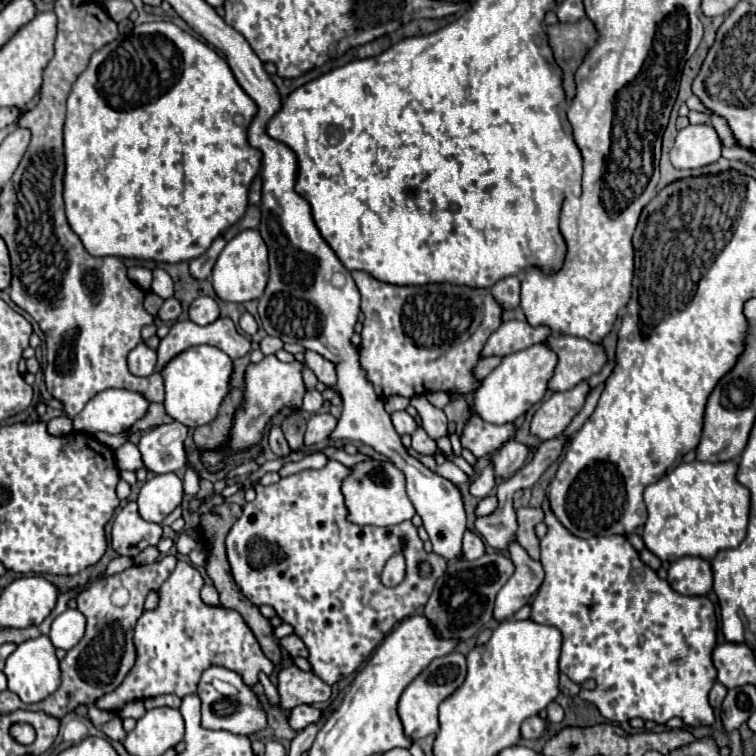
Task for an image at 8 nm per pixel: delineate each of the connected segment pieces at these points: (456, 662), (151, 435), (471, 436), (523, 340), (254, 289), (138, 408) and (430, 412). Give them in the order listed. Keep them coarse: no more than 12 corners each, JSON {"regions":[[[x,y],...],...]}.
{"regions":[[[460,652],[434,658],[402,692],[414,742],[436,734],[438,706],[466,678]],[[180,422],[144,432],[144,466],[156,474],[186,466],[188,428]],[[472,414],[460,436],[476,458],[512,438],[512,424],[488,424]],[[518,320],[502,326],[484,344],[480,358],[530,348],[550,334]],[[244,230],[220,252],[214,290],[226,302],[262,296],[268,248]],[[104,390],[74,416],[76,432],[120,434],[148,410],[144,396]],[[426,396],[410,398],[432,440],[448,436],[446,414]]]}

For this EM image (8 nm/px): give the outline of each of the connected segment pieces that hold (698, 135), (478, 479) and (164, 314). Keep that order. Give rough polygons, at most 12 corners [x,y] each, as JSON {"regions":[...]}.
{"regions":[[[712,124],[678,132],[670,160],[676,168],[702,168],[720,158]],[[488,464],[470,482],[470,494],[484,498],[495,487],[494,468]],[[176,298],[164,300],[158,310],[162,322],[174,322],[182,312]]]}

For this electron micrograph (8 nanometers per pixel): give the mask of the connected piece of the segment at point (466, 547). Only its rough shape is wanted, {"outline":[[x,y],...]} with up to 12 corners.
{"outline":[[466,530],[462,558],[476,560],[484,554],[478,534]]}

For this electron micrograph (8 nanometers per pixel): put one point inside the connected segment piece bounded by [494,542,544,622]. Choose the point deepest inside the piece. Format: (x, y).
(529, 574)

